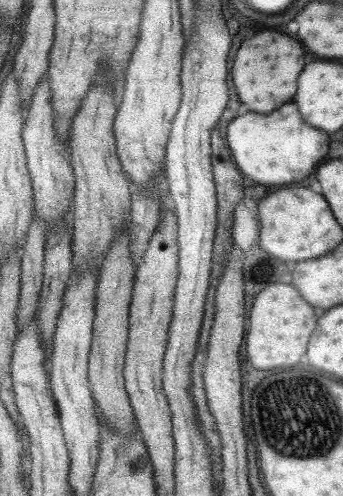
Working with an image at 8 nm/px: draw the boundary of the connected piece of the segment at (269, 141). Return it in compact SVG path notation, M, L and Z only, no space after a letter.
M283 104L271 114L247 112L231 120L225 132L225 144L230 150L235 166L247 178L259 184L289 184L303 180L313 172L327 154L327 140L321 130L307 126L295 104Z

